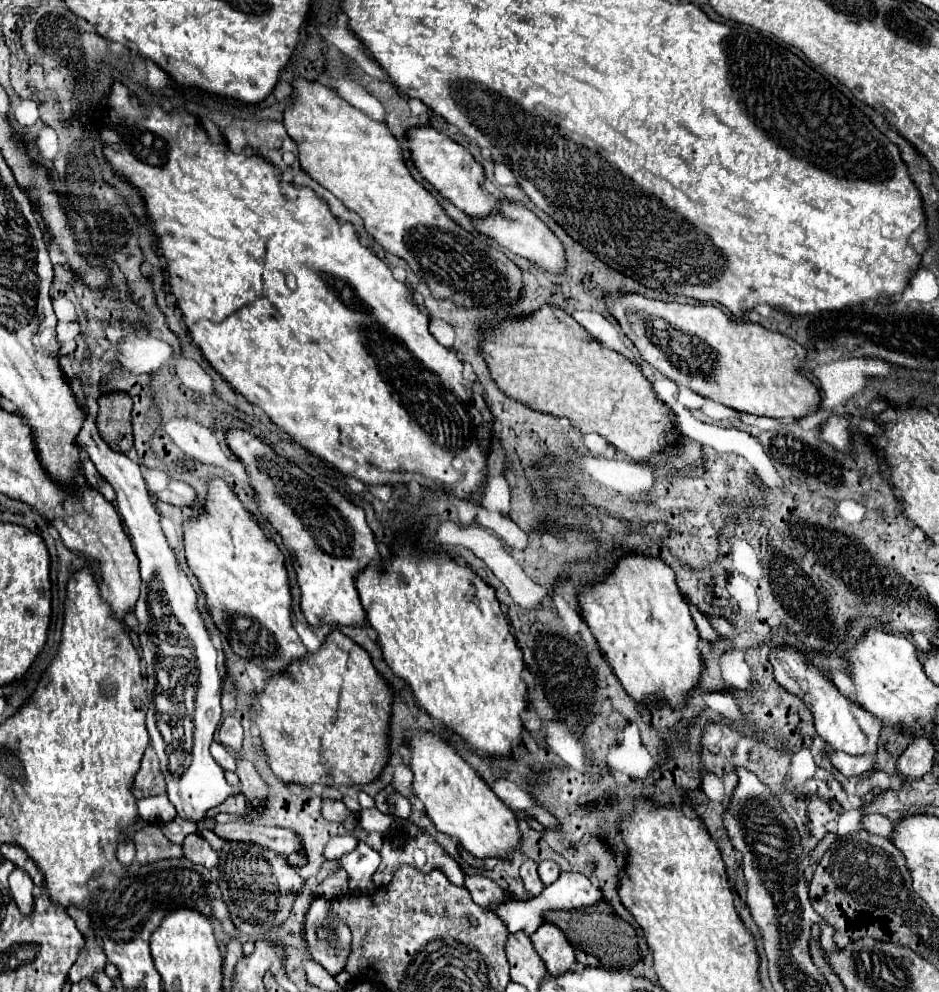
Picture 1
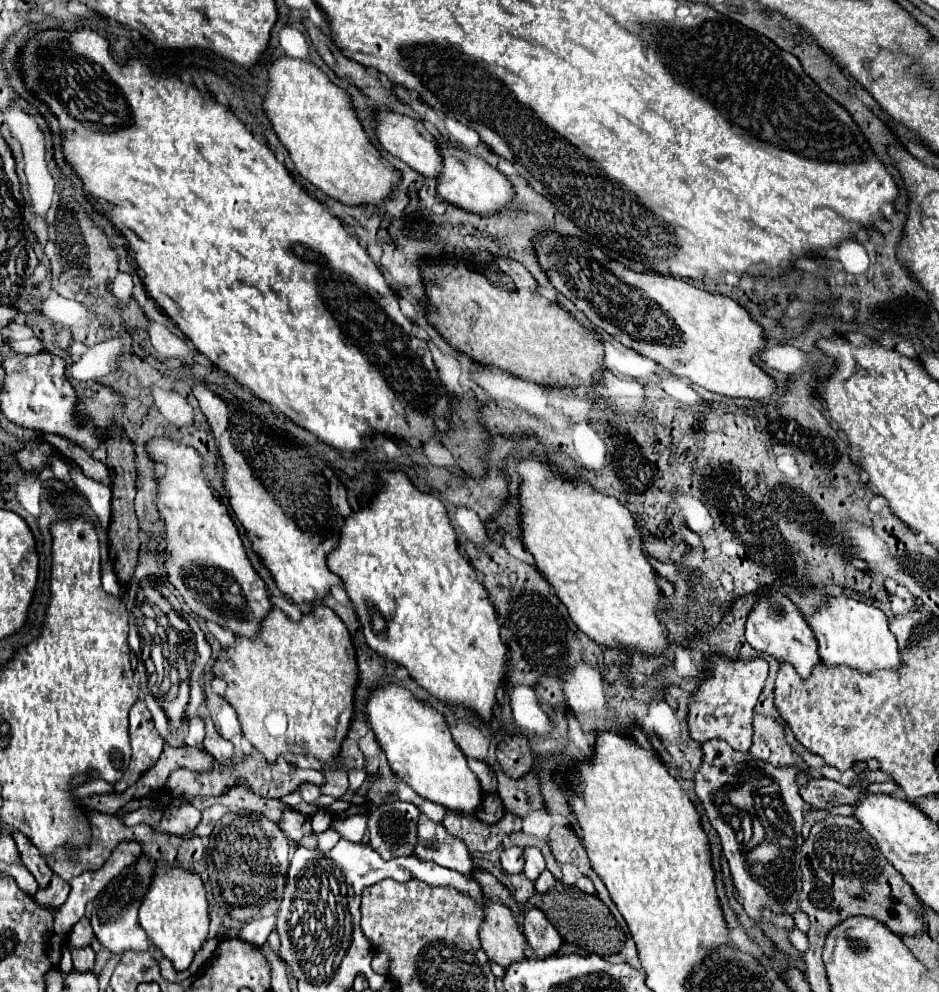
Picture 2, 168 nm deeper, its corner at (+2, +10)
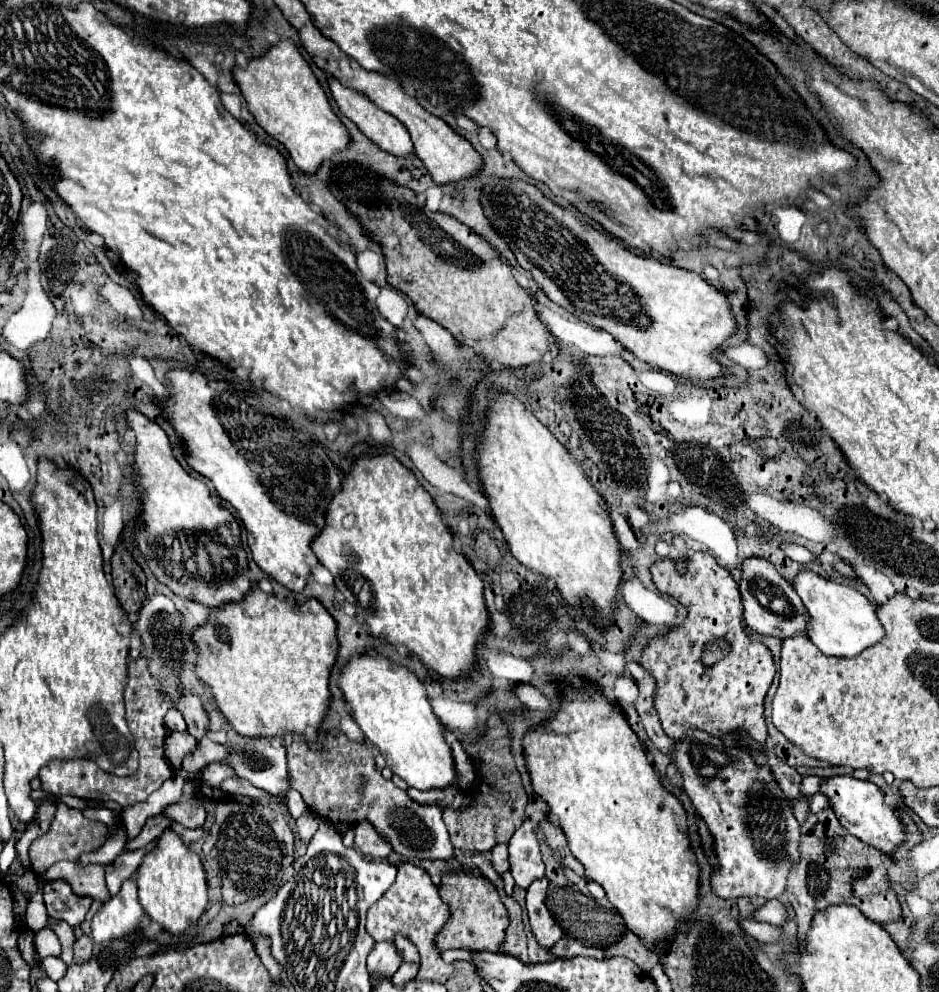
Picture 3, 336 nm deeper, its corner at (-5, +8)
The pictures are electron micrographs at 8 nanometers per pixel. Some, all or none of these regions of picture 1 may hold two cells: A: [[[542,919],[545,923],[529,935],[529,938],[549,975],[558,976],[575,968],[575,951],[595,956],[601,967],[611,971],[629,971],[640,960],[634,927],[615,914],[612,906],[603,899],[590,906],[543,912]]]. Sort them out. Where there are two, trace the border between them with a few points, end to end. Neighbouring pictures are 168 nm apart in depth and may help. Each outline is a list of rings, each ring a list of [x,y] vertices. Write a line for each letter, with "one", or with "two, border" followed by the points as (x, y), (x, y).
A: two, border (545, 923), (552, 923), (556, 926), (575, 950)

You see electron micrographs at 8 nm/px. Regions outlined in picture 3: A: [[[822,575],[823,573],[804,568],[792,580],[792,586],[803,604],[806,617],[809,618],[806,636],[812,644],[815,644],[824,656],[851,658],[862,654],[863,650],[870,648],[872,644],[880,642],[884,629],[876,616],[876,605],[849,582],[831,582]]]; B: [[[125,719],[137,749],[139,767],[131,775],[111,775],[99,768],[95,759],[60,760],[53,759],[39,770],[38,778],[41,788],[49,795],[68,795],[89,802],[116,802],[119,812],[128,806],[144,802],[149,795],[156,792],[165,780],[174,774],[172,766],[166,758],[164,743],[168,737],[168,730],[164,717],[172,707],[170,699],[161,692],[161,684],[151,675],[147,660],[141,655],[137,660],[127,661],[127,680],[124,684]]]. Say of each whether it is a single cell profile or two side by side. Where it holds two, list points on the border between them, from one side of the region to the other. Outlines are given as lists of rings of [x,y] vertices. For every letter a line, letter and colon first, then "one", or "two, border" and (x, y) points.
A: one
B: one

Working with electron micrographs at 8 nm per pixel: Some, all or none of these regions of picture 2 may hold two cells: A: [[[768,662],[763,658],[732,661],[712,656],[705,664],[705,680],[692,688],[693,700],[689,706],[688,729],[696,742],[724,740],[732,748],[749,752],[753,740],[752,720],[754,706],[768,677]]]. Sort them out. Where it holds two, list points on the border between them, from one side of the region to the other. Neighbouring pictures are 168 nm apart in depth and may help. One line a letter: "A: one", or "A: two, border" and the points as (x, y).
A: one

